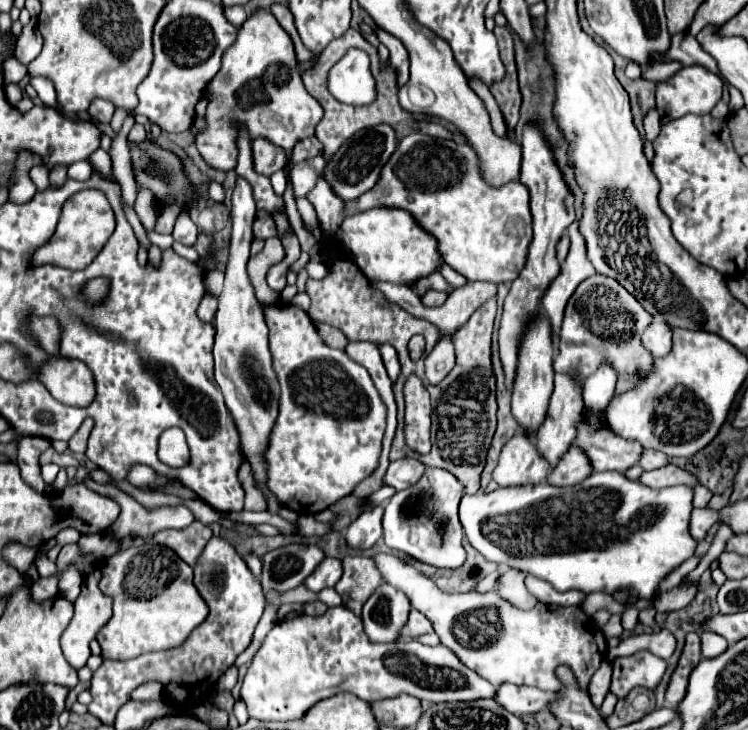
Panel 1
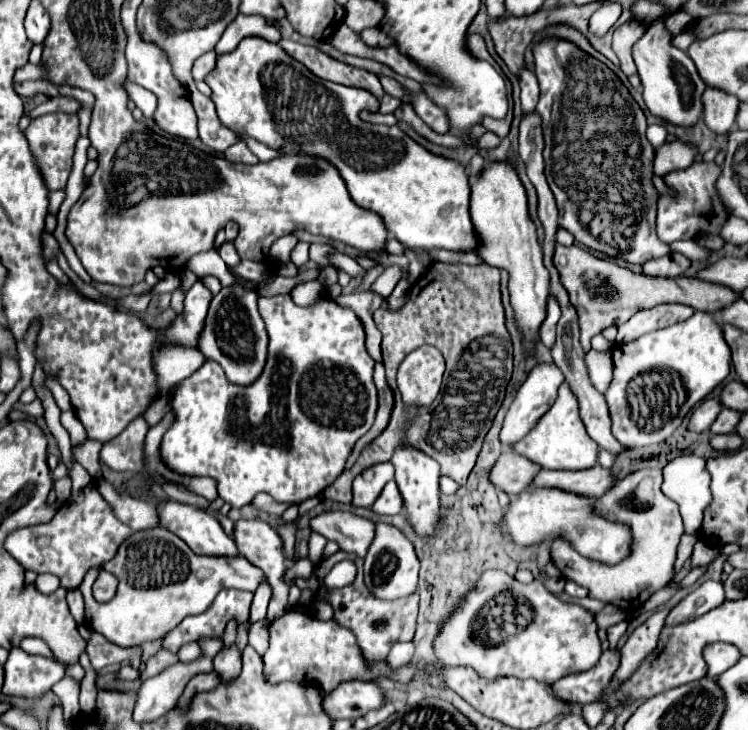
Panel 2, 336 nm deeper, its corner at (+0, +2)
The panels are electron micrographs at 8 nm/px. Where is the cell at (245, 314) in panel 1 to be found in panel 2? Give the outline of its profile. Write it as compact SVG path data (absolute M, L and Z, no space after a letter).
M221 288L217 296L213 296L209 314L205 320L205 328L199 338L199 350L209 358L221 364L229 382L247 386L259 378L267 358L267 332L263 318L257 310L257 294L255 290Z

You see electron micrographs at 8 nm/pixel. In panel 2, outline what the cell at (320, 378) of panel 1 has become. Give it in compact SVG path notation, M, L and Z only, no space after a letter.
M283 294L283 296L273 296L273 298L259 298L259 312L261 312L261 318L265 320L267 334L269 334L267 364L263 368L263 376L259 376L259 380L255 380L249 386L237 386L237 384L229 382L223 368L217 362L207 360L193 376L185 378L179 384L179 390L173 396L175 422L167 430L167 434L163 436L163 444L161 444L161 456L163 456L163 460L167 462L167 466L171 470L175 470L179 474L189 474L189 476L211 476L211 478L215 478L217 488L219 488L219 496L225 502L229 502L233 508L241 508L245 504L251 504L251 500L259 492L267 492L279 502L301 502L301 500L319 496L343 472L345 462L347 462L355 442L373 426L375 412L377 412L377 388L373 384L375 360L365 350L363 324L355 316L355 312L351 312L351 308L339 306L331 296L319 298L313 306L297 306L291 300L289 294Z

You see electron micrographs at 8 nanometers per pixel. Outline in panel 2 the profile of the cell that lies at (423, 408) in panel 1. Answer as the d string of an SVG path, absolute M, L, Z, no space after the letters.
M421 346L399 366L397 384L407 406L429 406L439 394L445 360L433 346Z

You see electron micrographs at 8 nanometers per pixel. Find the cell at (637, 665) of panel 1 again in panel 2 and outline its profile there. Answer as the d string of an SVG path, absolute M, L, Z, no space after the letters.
M707 580L703 582L697 590L693 590L689 596L685 596L667 616L665 624L683 624L689 620L695 620L703 614L707 614L709 610L713 610L715 606L723 604L725 600L725 592L723 592L723 584L721 582L713 582Z

